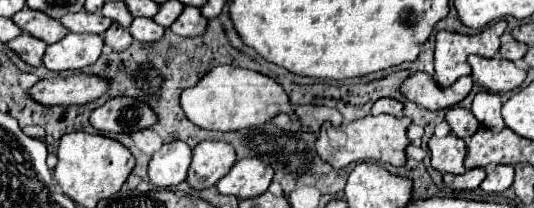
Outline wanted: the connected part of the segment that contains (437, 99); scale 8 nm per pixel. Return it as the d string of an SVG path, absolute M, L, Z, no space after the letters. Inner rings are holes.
M415 72L401 84L401 94L427 110L447 110L459 104L471 92L471 86L471 76L459 78L449 88L441 88L429 74Z

